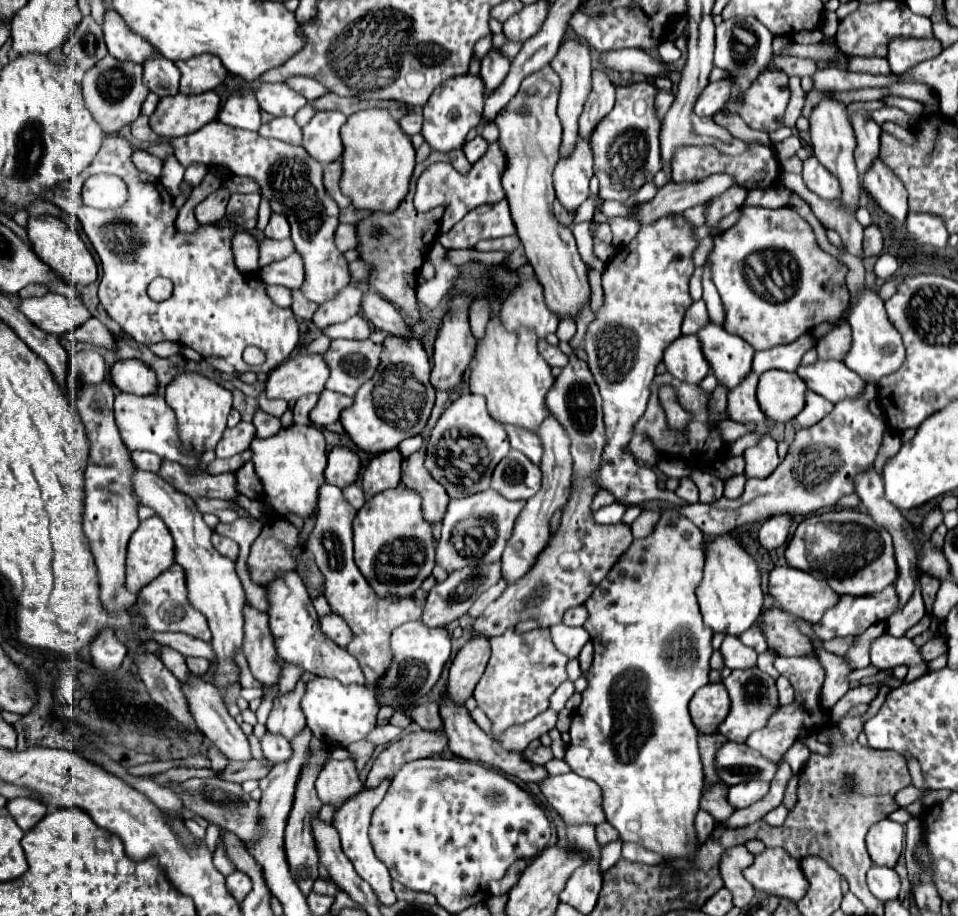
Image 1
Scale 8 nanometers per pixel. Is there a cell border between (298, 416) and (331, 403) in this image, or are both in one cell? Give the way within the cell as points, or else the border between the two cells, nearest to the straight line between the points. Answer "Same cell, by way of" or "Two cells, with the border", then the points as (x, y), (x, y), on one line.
Two cells, with the border (310, 423), (309, 414), (311, 413), (311, 410), (315, 407), (315, 404), (317, 404), (318, 402), (318, 395)

